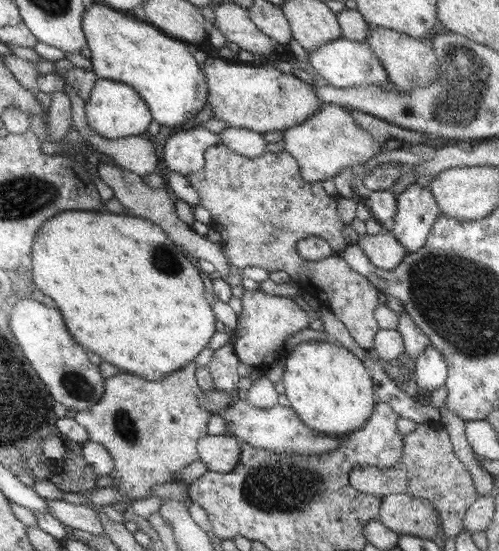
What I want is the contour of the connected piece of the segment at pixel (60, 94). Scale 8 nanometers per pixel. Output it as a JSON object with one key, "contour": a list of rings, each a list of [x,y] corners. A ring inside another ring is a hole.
{"contour":[[[56,91],[50,95],[52,99],[48,110],[46,132],[49,140],[59,142],[61,137],[65,137],[74,126],[72,102],[64,91]]]}

